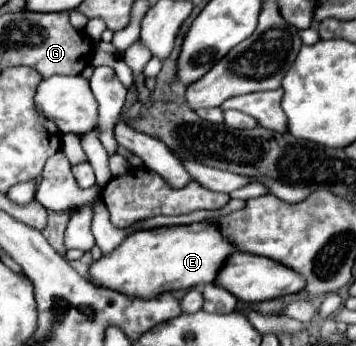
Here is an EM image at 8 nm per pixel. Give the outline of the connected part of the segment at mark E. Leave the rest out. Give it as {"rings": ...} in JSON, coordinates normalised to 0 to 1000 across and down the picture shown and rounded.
{"rings":[[[551,642],[528,653],[449,653],[427,665],[371,671],[326,723],[292,734],[247,775],[253,809],[281,832],[309,832],[376,861],[433,861],[461,844],[528,838],[551,821],[590,821],[640,734],[657,717],[612,676],[590,642]]]}

